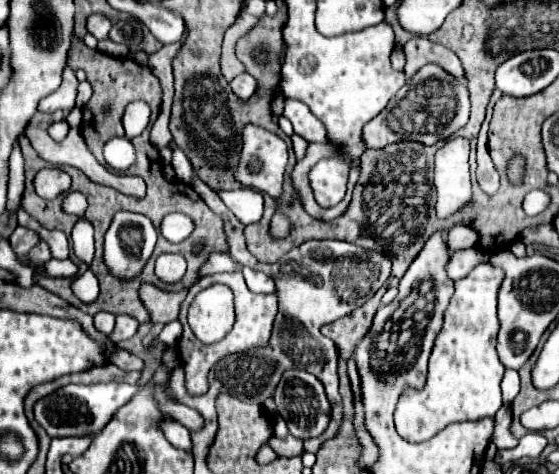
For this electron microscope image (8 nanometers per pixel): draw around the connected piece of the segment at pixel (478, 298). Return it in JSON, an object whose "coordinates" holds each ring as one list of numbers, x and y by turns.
{"coordinates":[[492,263,478,265,466,279,456,281,456,293,444,315,444,327,430,355,428,379,422,389,406,389,396,405,394,419,398,433,420,443,432,439,442,427,456,421,474,421,486,415,496,415,502,407,500,381,504,365,496,353,498,321,498,291,504,281,504,271]]}

